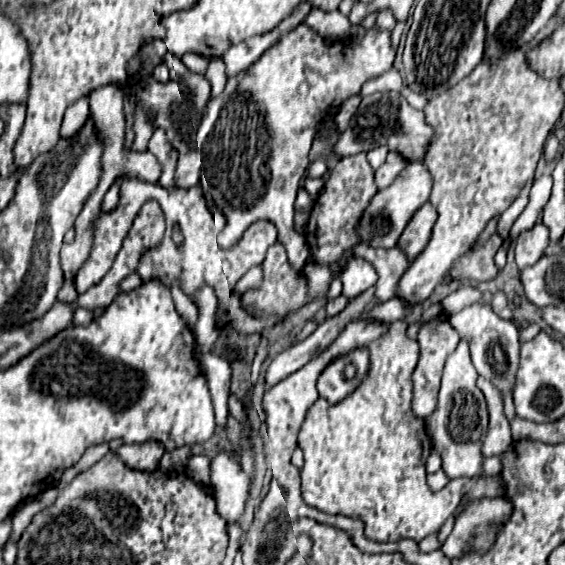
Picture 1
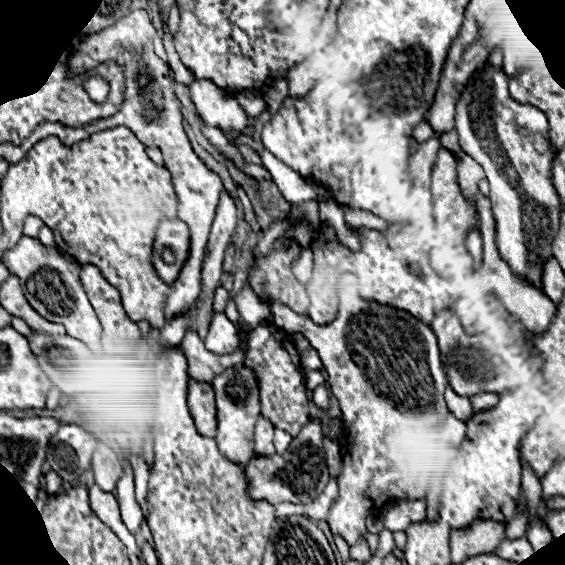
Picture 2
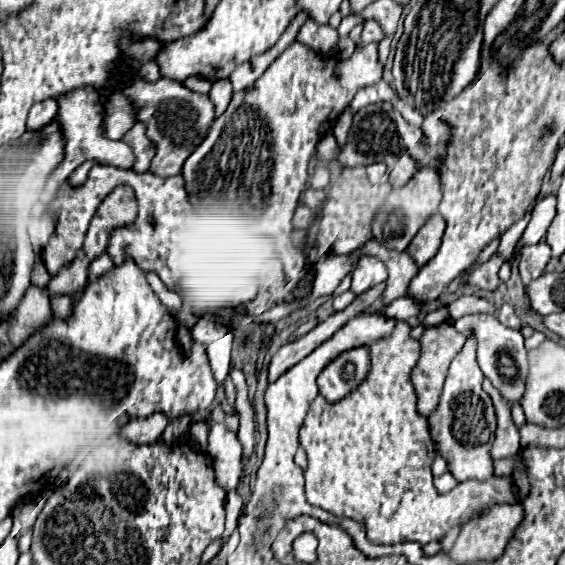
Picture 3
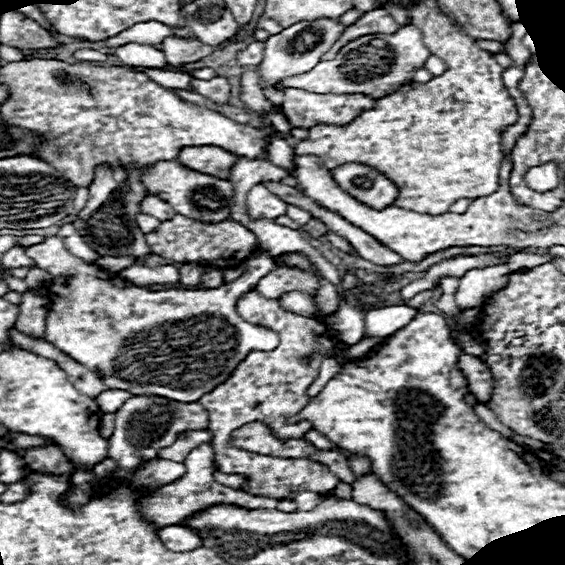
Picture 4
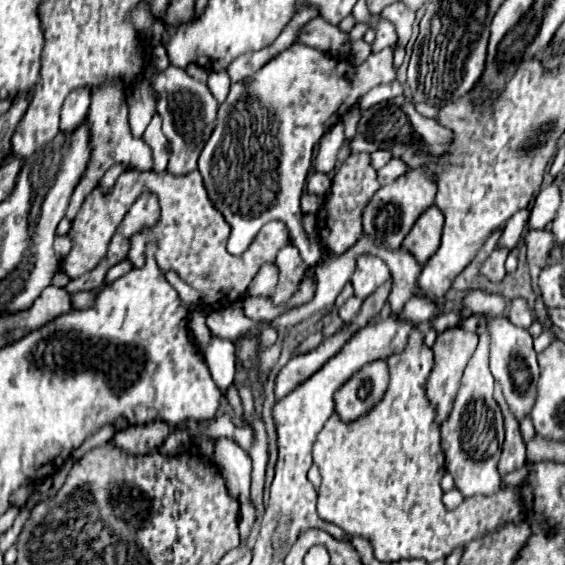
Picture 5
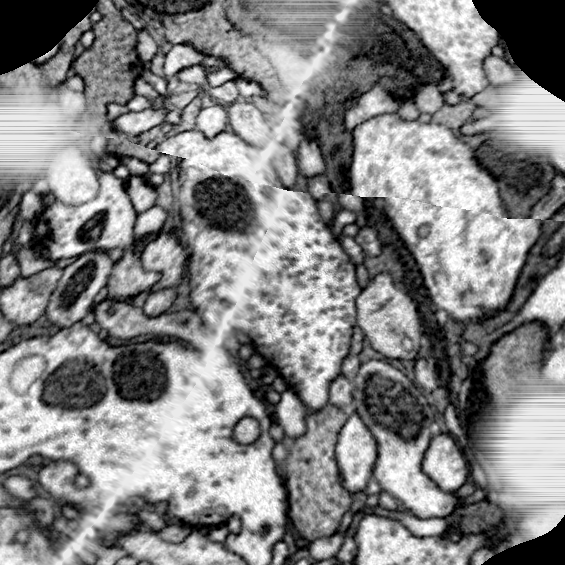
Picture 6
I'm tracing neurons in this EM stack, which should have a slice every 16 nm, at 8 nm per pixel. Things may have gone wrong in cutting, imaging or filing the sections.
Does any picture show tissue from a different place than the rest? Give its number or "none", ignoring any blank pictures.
6

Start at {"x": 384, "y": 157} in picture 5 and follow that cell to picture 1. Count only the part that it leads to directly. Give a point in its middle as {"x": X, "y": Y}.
{"x": 377, "y": 158}

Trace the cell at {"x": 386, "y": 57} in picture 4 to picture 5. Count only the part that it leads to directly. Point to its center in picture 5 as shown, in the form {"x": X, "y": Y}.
{"x": 473, "y": 437}

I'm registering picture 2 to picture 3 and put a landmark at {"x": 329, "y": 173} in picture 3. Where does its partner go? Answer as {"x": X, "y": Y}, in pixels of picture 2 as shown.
{"x": 317, "y": 408}

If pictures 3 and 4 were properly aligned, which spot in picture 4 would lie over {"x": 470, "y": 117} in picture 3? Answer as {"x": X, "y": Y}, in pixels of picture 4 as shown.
{"x": 83, "y": 156}

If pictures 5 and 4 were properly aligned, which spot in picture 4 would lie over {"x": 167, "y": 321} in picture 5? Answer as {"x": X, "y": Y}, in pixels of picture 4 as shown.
{"x": 361, "y": 379}

